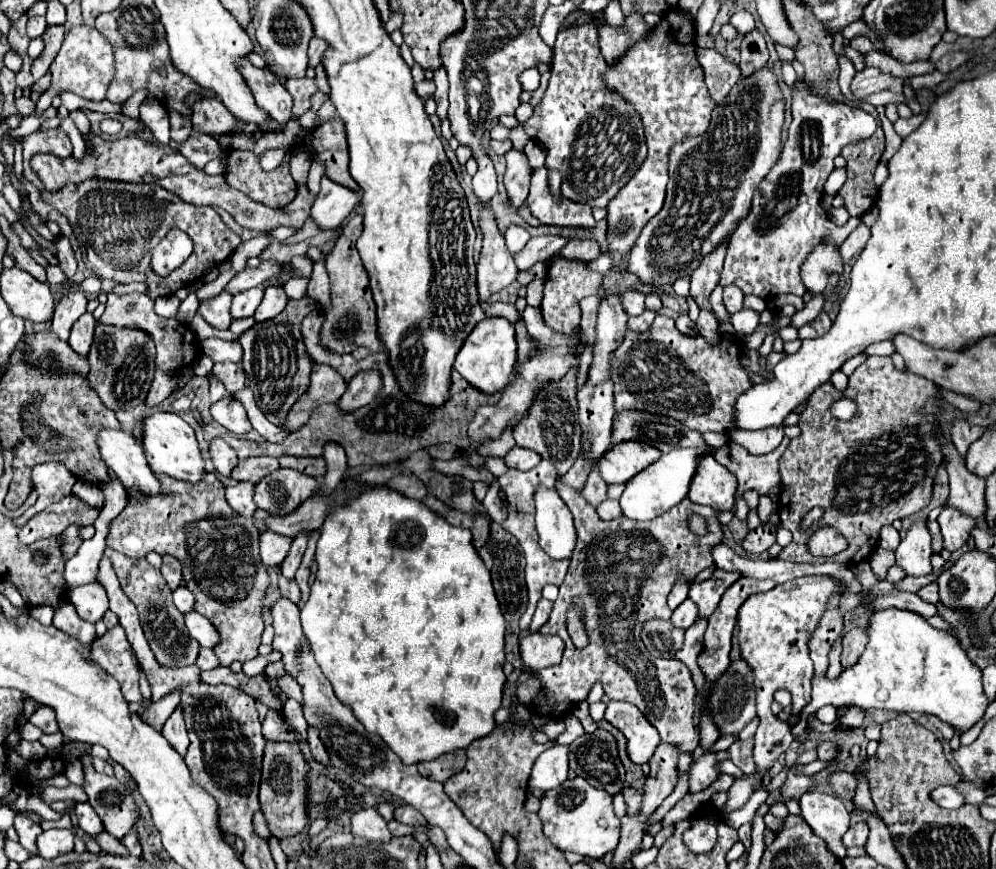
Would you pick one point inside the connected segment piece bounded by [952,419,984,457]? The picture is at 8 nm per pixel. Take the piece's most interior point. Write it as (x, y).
(963, 434)

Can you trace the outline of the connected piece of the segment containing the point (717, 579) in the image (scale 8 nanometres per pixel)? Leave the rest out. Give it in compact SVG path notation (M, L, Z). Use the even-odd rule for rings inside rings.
M716 569L710 579L700 581L700 583L694 583L694 585L690 587L688 597L696 603L700 615L710 617L712 611L716 609L720 597L722 597L722 593L724 593L738 577L740 577L740 575L736 575L736 573L728 573L728 571Z

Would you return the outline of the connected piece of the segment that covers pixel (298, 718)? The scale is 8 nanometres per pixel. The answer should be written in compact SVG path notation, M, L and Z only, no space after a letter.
M290 699L290 701L286 701L286 705L284 705L282 711L284 711L284 721L288 723L288 727L298 733L300 741L304 741L308 737L308 721L304 719L300 703L294 701L294 699Z

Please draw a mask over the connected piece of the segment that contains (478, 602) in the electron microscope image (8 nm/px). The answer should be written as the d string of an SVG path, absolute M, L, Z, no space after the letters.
M348 477L342 481L342 491L346 495L346 503L338 503L336 499L328 497L328 515L318 529L320 537L316 545L316 581L312 583L310 599L302 609L302 631L310 641L316 661L334 685L336 697L342 703L348 703L366 731L380 735L404 763L420 763L436 759L436 755L448 753L452 749L466 749L474 739L488 735L496 727L494 711L500 707L502 687L506 681L506 675L502 671L506 623L490 581L490 571L484 567L482 557L472 545L472 533L462 527L450 525L442 515L436 515L436 511L428 509L422 501L408 499L406 495L400 495L400 491L384 485L366 485L358 479Z

